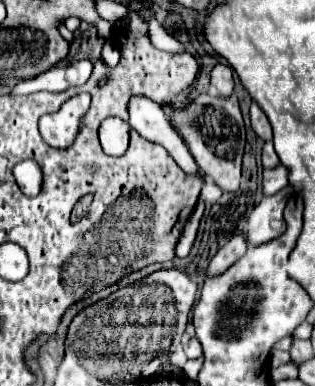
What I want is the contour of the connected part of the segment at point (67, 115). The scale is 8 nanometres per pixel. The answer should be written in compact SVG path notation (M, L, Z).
M83 92L63 103L59 111L53 114L53 117L49 117L49 115L40 117L38 128L41 136L45 140L51 140L55 144L55 148L69 148L75 142L75 136L79 132L82 117L88 111L90 102L91 96Z

